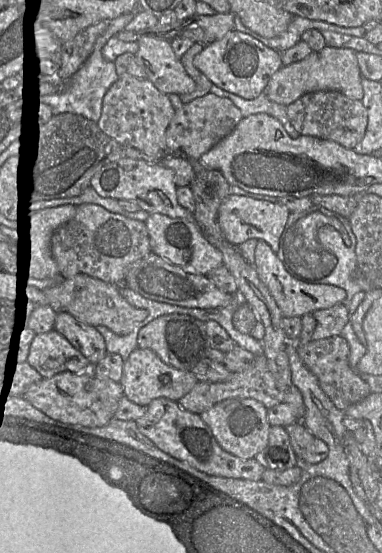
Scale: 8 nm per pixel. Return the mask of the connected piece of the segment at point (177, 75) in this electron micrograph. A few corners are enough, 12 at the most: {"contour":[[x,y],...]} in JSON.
{"contour":[[144,37],[138,62],[160,92],[195,90],[170,41]]}

